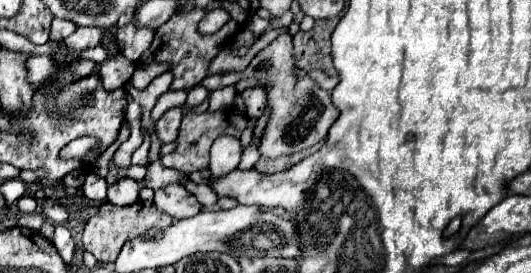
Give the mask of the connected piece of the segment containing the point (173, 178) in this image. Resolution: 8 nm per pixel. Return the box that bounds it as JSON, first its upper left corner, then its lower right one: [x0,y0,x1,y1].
[144,160,184,190]

